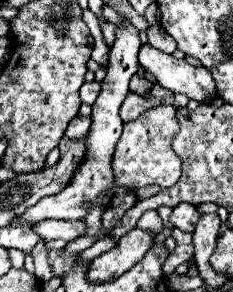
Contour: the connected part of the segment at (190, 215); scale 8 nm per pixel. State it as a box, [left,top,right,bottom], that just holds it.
[170,202,200,232]

